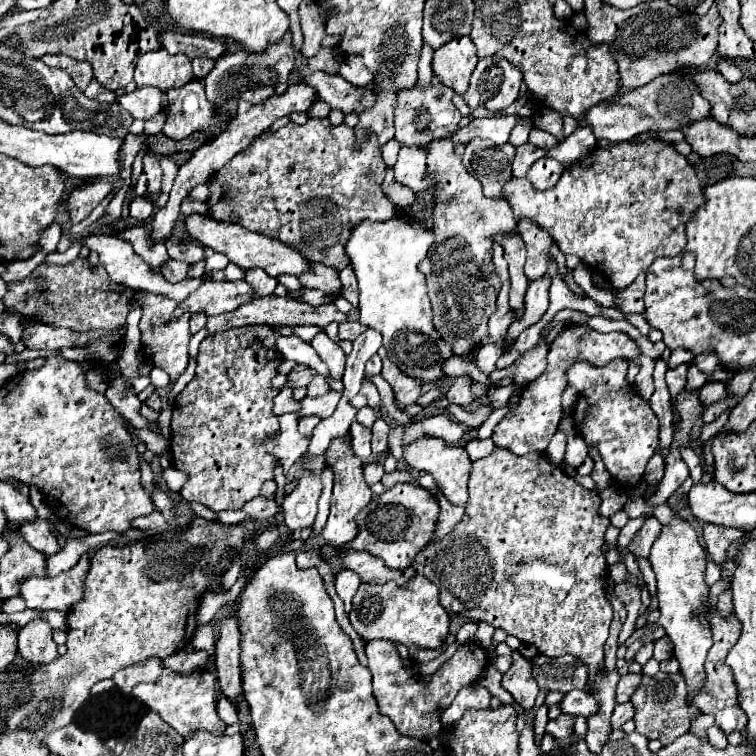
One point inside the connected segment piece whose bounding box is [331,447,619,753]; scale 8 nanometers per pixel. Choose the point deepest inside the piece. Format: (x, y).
(528, 557)

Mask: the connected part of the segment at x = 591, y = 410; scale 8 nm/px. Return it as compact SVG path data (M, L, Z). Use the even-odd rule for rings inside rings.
M579 361L567 369L567 381L577 389L577 403L573 409L573 423L583 441L595 447L621 489L633 489L645 473L645 465L655 453L659 421L649 403L635 393L627 381L629 361L611 361L603 367L595 367L587 361Z

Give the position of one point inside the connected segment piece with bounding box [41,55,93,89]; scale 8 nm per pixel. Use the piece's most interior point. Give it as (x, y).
(80, 71)

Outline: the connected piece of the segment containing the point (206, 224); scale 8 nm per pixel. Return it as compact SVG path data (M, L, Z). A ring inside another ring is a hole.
M189 215L185 219L185 229L187 229L187 235L197 239L203 247L209 247L217 253L223 253L231 263L239 265L241 269L251 269L251 267L261 267L267 275L271 277L279 277L279 275L303 275L311 269L311 263L293 247L281 243L281 241L275 241L267 235L261 235L261 233L253 233L253 231L247 231L243 229L241 225L233 225L233 223L223 223L223 221L215 221L211 217L205 217L205 215Z

